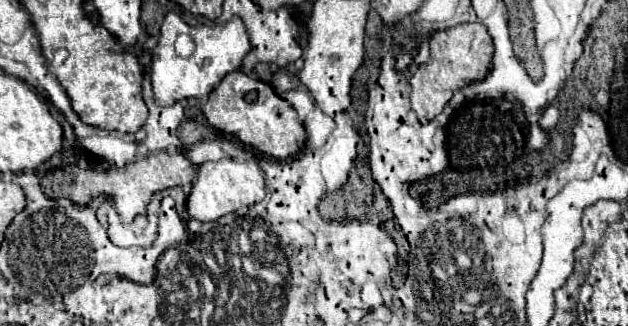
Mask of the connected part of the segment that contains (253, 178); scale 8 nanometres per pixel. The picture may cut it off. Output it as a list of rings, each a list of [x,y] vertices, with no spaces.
[[[224,157],[220,161],[206,161],[200,165],[186,207],[191,218],[198,221],[216,221],[226,213],[240,211],[254,203],[260,203],[264,195],[266,195],[266,183],[258,163],[240,163],[230,157]]]

